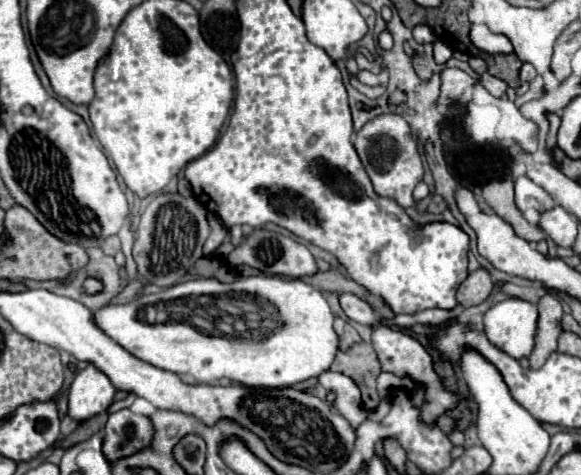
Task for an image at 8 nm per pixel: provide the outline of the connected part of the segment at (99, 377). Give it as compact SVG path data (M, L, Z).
M92 364L76 374L68 390L68 416L76 422L84 422L106 408L114 400L114 386L112 382Z

